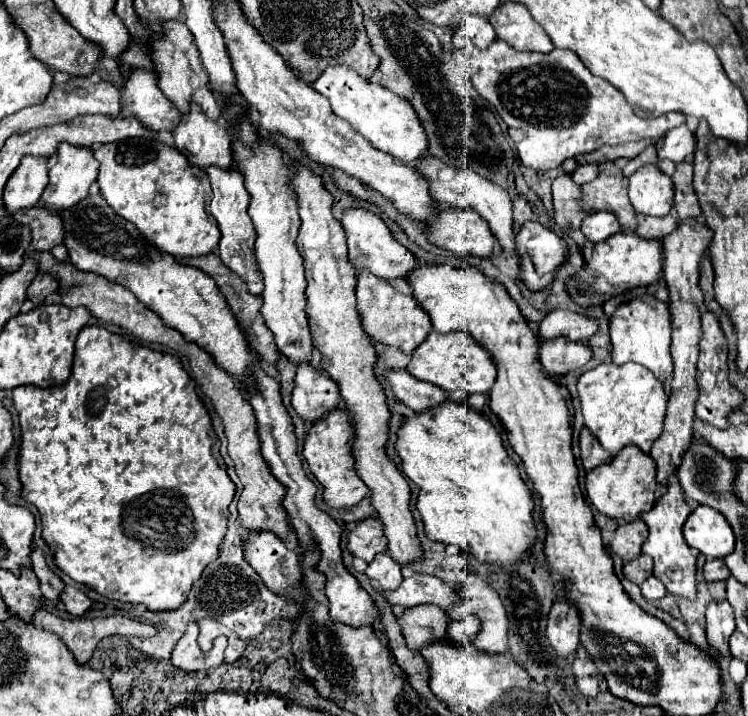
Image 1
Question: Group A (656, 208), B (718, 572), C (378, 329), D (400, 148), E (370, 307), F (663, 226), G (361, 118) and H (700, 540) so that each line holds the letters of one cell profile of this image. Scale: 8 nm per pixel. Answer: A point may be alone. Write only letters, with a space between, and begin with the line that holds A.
A
B
C E
D G
F
H

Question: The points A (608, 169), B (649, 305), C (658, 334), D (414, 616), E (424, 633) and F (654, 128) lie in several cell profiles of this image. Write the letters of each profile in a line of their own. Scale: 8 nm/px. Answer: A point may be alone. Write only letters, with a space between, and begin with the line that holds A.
A
B C
D E
F

